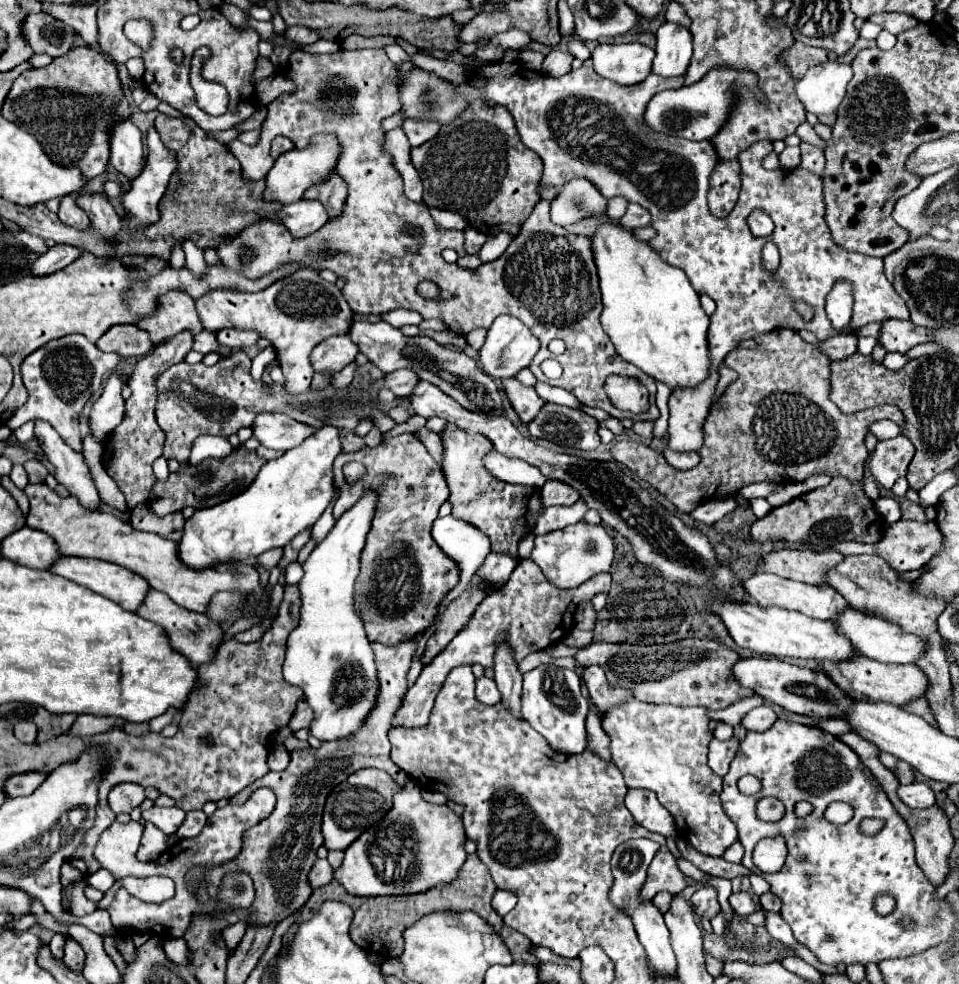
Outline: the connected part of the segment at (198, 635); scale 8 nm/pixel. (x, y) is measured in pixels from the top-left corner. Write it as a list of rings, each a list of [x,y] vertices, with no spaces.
[[[149,589],[149,593],[145,595],[145,601],[141,603],[141,609],[137,609],[137,615],[161,625],[167,633],[171,647],[175,651],[179,651],[181,655],[185,655],[193,665],[209,663],[215,655],[215,649],[221,645],[221,639],[223,639],[223,629],[219,625],[211,623],[203,613],[187,611],[185,607],[173,603],[165,593],[155,591],[155,589]]]

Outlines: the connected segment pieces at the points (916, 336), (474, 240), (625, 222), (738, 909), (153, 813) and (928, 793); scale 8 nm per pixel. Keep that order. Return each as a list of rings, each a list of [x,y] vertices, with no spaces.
[[[889,319],[881,323],[881,331],[879,331],[879,345],[883,345],[887,351],[897,351],[897,353],[907,353],[911,347],[925,343],[925,327],[917,327],[911,321],[897,321],[897,319]]]
[[[467,227],[465,229],[465,247],[467,247],[467,253],[479,253],[479,249],[483,247],[483,243],[487,241],[487,235],[473,229],[473,227]]]
[[[629,203],[625,215],[621,217],[621,225],[627,227],[627,229],[637,229],[637,227],[647,227],[651,225],[651,217],[649,217],[649,211],[643,209],[641,205],[637,203]]]
[[[733,893],[729,897],[729,903],[733,907],[733,911],[737,915],[751,915],[751,913],[757,913],[757,911],[763,911],[763,907],[759,905],[757,899],[753,899],[749,893]]]
[[[153,805],[151,809],[141,811],[141,815],[145,821],[157,825],[165,835],[175,833],[185,819],[185,811],[179,807],[157,807],[157,805]]]
[[[909,783],[909,785],[901,785],[897,789],[897,795],[899,799],[909,805],[909,807],[917,807],[917,809],[923,809],[923,807],[931,807],[935,805],[935,793],[933,789],[927,785],[927,783]]]

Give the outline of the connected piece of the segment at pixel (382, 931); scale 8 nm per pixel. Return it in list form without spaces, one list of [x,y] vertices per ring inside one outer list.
[[[467,855],[467,861],[465,865],[461,867],[459,871],[459,889],[457,889],[457,883],[449,883],[449,885],[437,885],[425,893],[417,893],[417,895],[397,895],[397,897],[355,897],[355,895],[349,895],[337,881],[331,881],[329,885],[317,889],[309,901],[303,905],[303,911],[301,911],[301,917],[293,924],[290,929],[282,937],[282,945],[286,947],[289,941],[293,939],[299,925],[305,921],[305,919],[311,919],[313,913],[317,913],[321,909],[321,905],[327,901],[327,899],[341,899],[343,903],[349,903],[351,909],[353,909],[353,921],[351,921],[351,939],[365,951],[369,953],[379,953],[383,957],[399,957],[401,955],[401,949],[403,949],[403,931],[413,925],[415,921],[419,921],[421,917],[429,915],[429,913],[437,913],[437,911],[457,911],[457,913],[463,913],[463,911],[473,911],[477,913],[479,917],[483,917],[493,929],[497,935],[501,935],[501,939],[505,941],[505,945],[509,947],[511,955],[515,961],[523,961],[523,963],[537,963],[535,957],[527,951],[531,941],[527,937],[523,937],[521,933],[513,931],[511,927],[507,927],[503,923],[503,917],[499,917],[493,909],[491,909],[491,899],[493,899],[493,893],[495,893],[495,883],[489,875],[489,869],[481,863],[481,859],[477,855]]]

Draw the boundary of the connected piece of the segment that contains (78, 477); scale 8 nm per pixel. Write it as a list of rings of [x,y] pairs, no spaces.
[[[35,419],[35,437],[47,459],[55,465],[57,483],[65,485],[69,493],[75,495],[83,507],[97,509],[101,499],[97,495],[89,469],[83,461],[83,455],[69,449],[69,445],[61,441],[61,435],[47,421]]]

